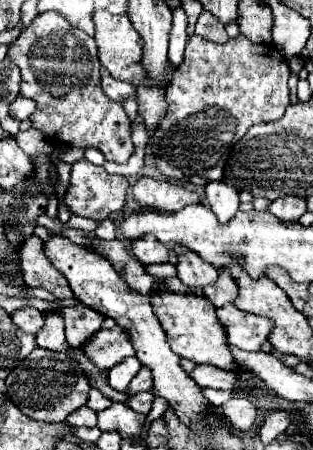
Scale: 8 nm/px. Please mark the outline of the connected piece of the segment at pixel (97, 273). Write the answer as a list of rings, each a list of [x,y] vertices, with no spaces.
[[[51,235],[51,239],[45,241],[45,255],[55,265],[55,269],[65,275],[77,301],[85,303],[87,307],[95,309],[105,317],[111,317],[121,329],[125,329],[125,333],[129,333],[129,341],[135,349],[135,357],[141,361],[141,365],[149,367],[153,373],[153,387],[157,389],[157,395],[169,401],[169,405],[175,409],[179,419],[185,421],[187,425],[191,421],[199,421],[203,413],[209,409],[207,399],[201,387],[197,387],[197,383],[181,369],[179,357],[171,351],[165,331],[161,329],[161,323],[157,321],[151,309],[149,297],[141,297],[141,293],[133,293],[133,289],[129,289],[129,285],[121,281],[121,275],[113,269],[113,265],[109,265],[109,261],[105,261],[105,257],[91,253],[85,247],[73,245],[69,239],[61,235]]]

